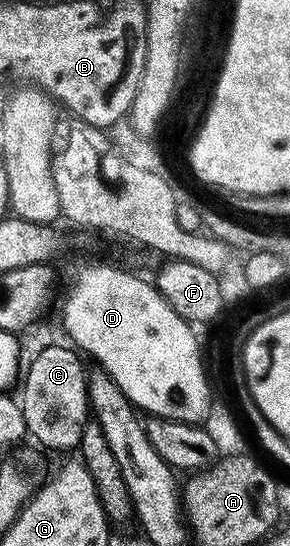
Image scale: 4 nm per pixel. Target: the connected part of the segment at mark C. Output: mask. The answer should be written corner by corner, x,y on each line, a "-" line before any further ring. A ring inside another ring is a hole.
71,345
48,346
38,351
23,371
24,395
19,395
18,401
24,414
24,428
41,442
39,445
45,451
75,451
80,445
83,429
90,421
88,374
83,361
85,359

